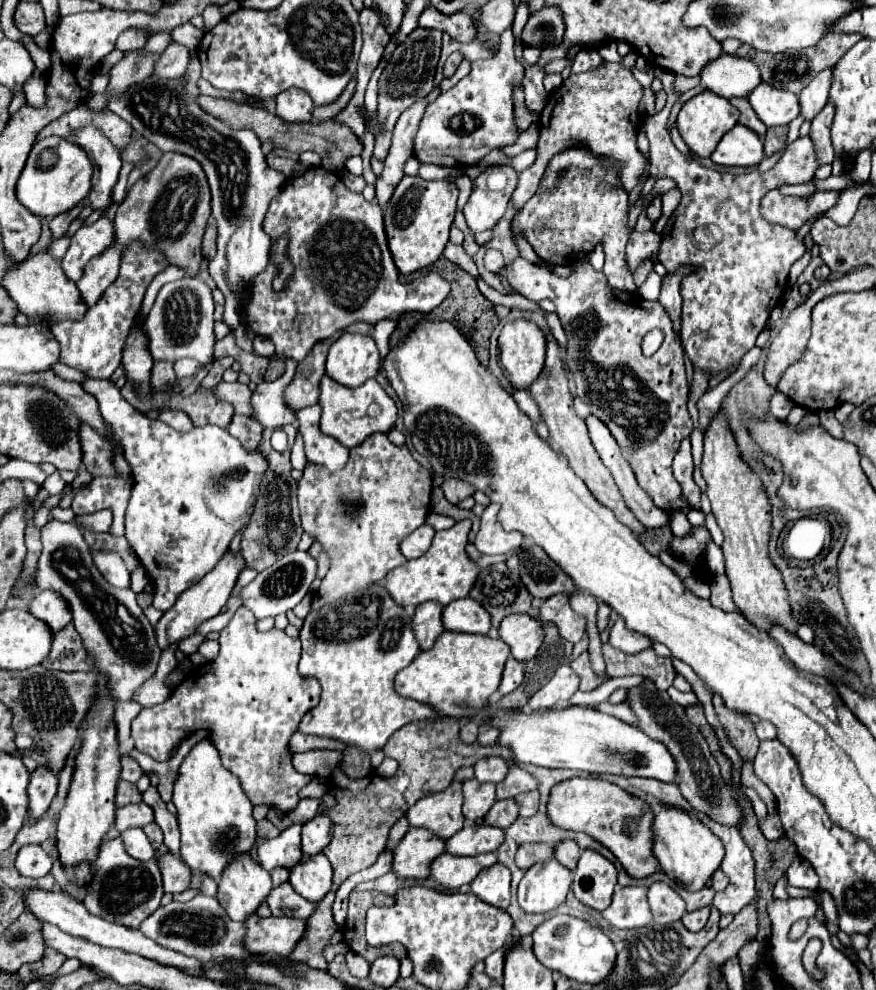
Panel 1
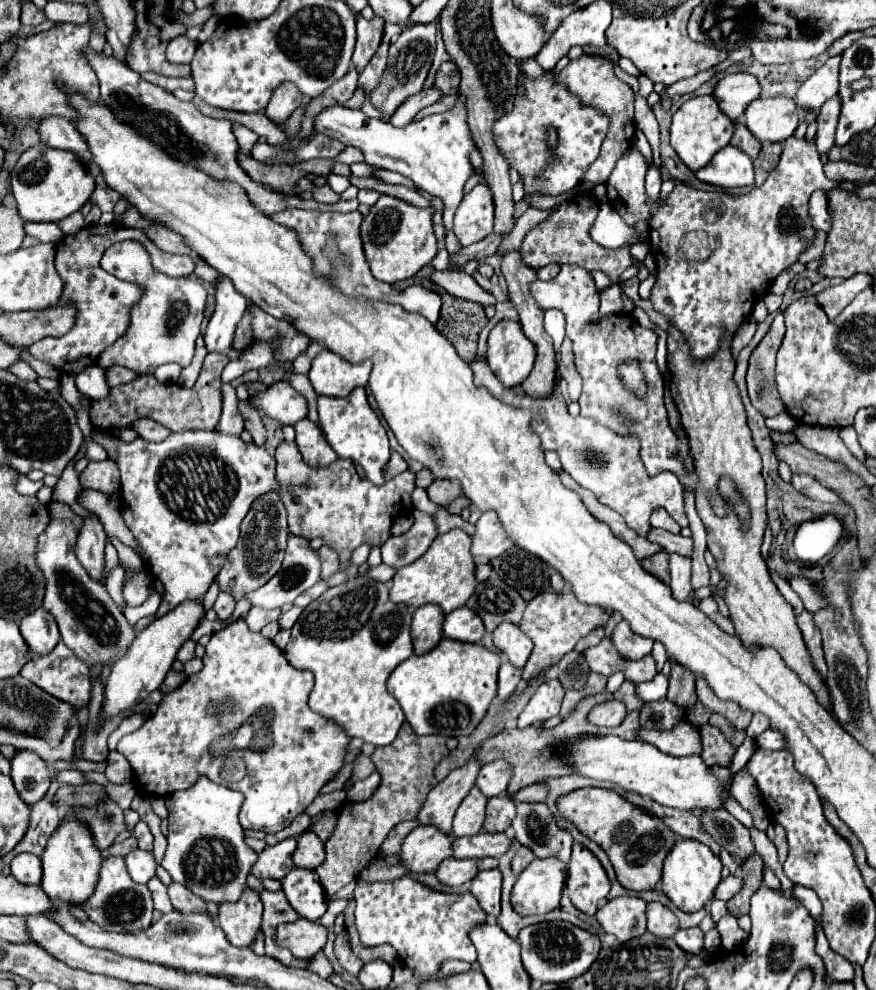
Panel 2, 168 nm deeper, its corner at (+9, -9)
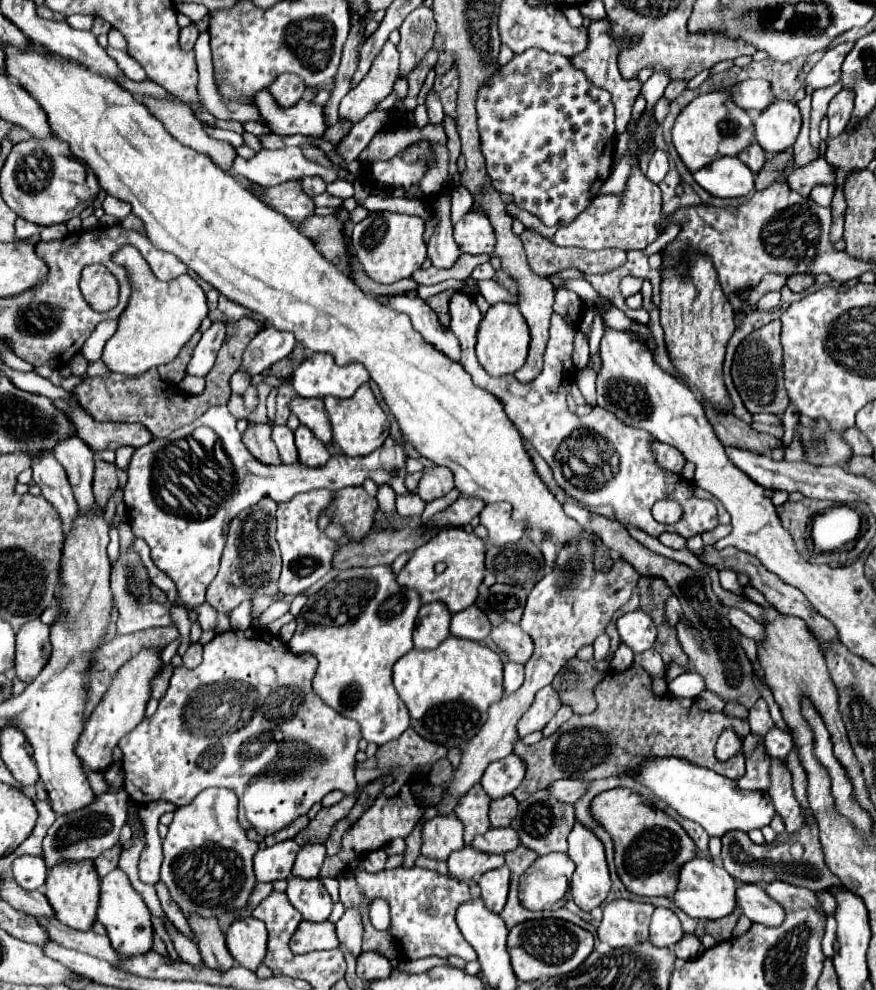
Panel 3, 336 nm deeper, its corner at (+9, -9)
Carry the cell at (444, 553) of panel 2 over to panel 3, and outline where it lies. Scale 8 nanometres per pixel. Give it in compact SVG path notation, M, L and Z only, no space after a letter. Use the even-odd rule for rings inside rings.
M449 527L439 531L431 541L415 549L407 565L397 575L397 583L405 589L419 593L421 603L441 601L451 613L459 613L467 605L473 605L477 599L477 589L483 581L485 569L485 543L475 533L467 533L463 527ZM445 563L443 573L435 573L435 565Z

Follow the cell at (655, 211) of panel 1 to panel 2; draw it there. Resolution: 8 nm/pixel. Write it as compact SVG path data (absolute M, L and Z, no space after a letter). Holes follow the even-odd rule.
M651 163L649 171L647 171L647 195L649 195L649 199L651 199L651 201L659 197L661 183L663 183L663 179L661 179L661 171L657 169L657 165L655 165L655 163Z

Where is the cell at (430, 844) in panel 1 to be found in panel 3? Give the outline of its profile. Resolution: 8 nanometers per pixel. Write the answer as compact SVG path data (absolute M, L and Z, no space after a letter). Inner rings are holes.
M437 815L425 821L421 855L437 861L447 861L447 857L459 849L463 849L463 823L455 819L455 815Z

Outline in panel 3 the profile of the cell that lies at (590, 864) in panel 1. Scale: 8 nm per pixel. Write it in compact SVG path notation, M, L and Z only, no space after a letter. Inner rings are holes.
M577 823L569 835L567 855L577 865L571 879L573 901L583 911L599 907L611 889L603 845L599 845L599 839L591 835L591 831L587 831L581 823Z

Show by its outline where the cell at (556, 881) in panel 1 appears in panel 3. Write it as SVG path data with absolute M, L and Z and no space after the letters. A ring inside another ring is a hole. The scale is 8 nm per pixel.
M549 853L543 857L537 857L537 861L519 877L519 901L529 911L545 911L545 909L561 909L569 897L569 879L567 875L573 875L575 863L569 859L567 853Z

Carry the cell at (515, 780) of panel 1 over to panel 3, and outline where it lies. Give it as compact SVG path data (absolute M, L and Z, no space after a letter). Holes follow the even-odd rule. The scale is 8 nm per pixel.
M559 779L547 787L547 791L561 803L575 803L587 789L587 783L575 779Z

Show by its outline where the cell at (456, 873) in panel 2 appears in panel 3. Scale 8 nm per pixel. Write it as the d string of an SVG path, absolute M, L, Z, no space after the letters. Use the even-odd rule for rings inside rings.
M463 847L461 851L455 851L449 861L449 875L455 879L477 879L483 873L503 867L505 859L503 855L489 855L481 851L473 851L473 847Z

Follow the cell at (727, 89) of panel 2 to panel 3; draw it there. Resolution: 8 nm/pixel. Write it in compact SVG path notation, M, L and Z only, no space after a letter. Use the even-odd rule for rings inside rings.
M747 79L729 87L733 103L745 111L763 111L773 101L771 85L763 79Z

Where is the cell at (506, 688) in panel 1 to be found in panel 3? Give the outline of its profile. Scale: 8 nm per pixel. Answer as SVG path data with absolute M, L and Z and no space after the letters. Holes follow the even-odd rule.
M505 663L505 679L503 679L503 685L505 685L505 695L511 695L515 693L523 683L523 665L519 663Z

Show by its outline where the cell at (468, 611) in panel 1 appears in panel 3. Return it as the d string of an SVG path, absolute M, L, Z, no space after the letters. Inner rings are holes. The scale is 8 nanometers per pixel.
M475 605L455 613L451 617L451 635L459 639L471 639L471 641L483 641L491 633L491 623L483 611L479 611Z

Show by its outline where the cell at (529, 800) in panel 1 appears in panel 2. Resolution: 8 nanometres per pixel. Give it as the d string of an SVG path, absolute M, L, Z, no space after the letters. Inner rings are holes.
M517 803L517 817L513 819L515 839L529 847L537 857L557 857L569 863L573 837L561 829L545 803Z

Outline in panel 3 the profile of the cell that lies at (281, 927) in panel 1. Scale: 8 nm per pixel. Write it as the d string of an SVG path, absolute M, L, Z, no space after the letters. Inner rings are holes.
M301 921L289 945L293 953L309 953L319 949L335 949L339 941L335 935L335 925L331 921L323 921L323 923Z

